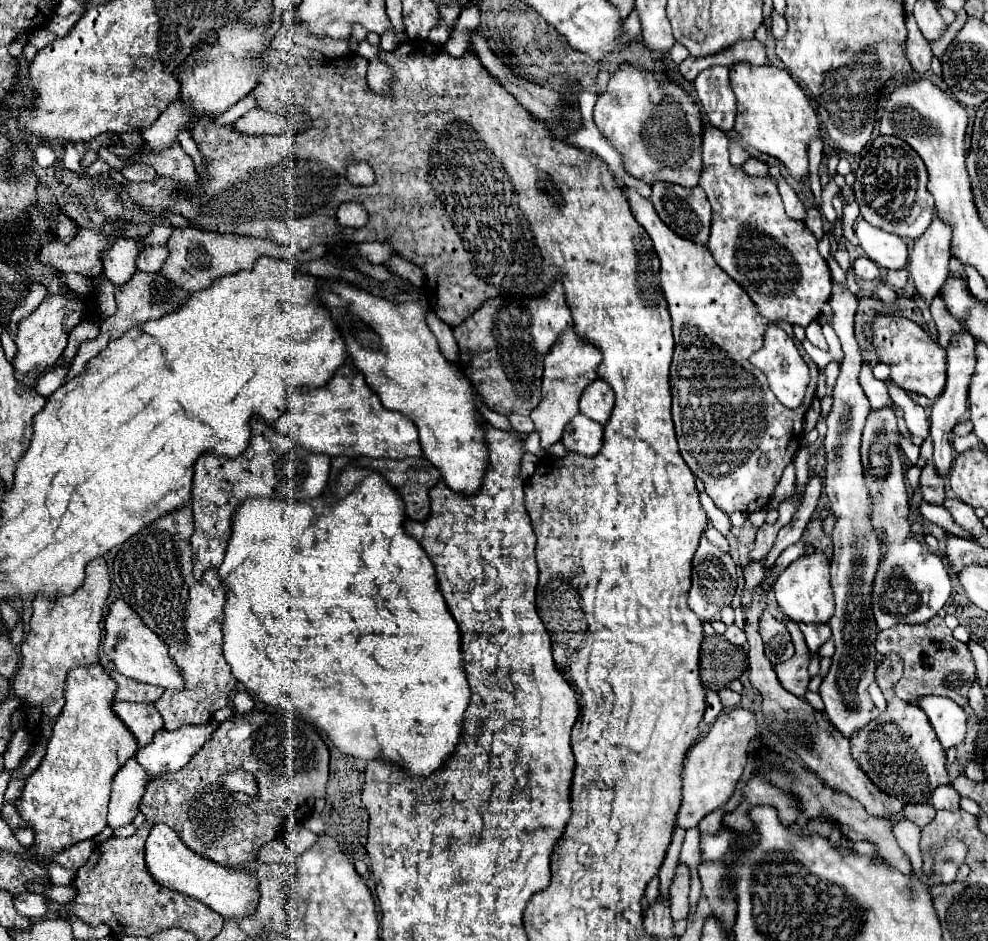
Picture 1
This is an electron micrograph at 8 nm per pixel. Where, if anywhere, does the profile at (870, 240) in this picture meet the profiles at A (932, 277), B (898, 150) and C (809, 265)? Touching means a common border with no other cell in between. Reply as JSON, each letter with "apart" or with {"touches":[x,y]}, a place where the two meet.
{"A":{"touches":[908,256]},"B":{"touches":[883,229]},"C":"apart"}

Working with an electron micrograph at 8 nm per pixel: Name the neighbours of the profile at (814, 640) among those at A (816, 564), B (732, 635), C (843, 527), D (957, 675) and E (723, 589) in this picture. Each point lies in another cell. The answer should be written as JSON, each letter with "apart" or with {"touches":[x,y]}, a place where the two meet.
{"A":{"touches":[812,622]},"B":"apart","C":{"touches":[830,629]},"D":"apart","E":"apart"}

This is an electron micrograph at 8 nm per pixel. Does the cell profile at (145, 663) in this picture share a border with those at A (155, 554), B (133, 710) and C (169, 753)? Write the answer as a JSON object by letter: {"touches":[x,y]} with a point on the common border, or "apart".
{"A":{"touches":[162,641]},"B":"apart","C":"apart"}

